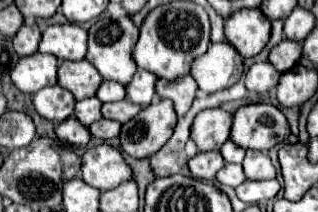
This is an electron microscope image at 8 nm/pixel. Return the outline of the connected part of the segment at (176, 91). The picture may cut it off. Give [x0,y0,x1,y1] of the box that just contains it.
[155,74,197,116]

